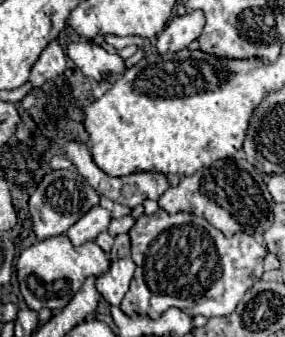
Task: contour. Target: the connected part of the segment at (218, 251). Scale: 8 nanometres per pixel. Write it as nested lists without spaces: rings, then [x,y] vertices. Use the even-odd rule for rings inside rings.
[[[158,209],[152,215],[140,215],[134,227],[128,231],[130,235],[130,257],[136,263],[136,273],[130,283],[126,297],[120,303],[120,309],[134,317],[134,315],[148,315],[150,319],[158,319],[166,309],[178,307],[188,315],[230,315],[244,293],[260,281],[264,269],[262,261],[266,257],[266,247],[256,241],[252,235],[232,235],[226,237],[222,231],[212,227],[204,217],[196,217],[192,213],[166,213]]]

